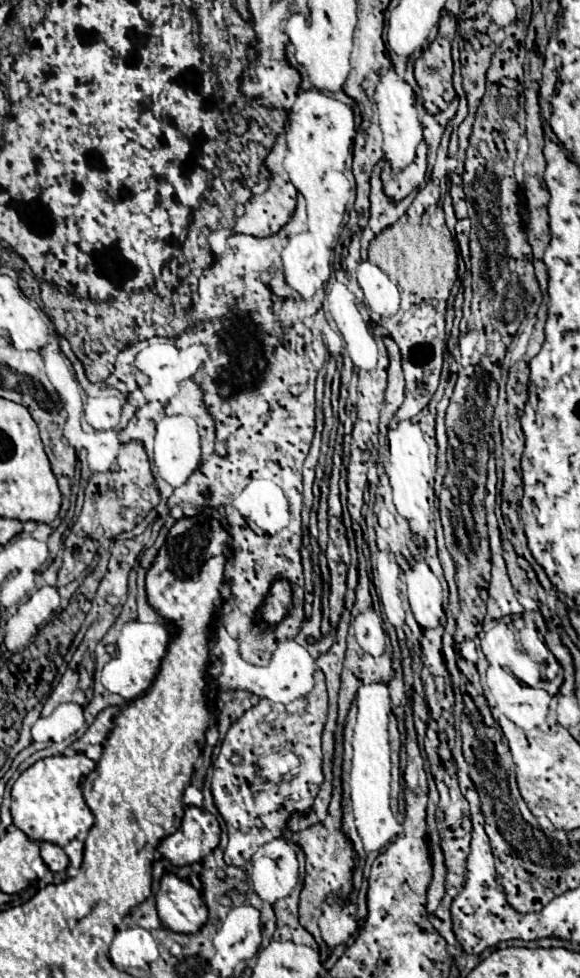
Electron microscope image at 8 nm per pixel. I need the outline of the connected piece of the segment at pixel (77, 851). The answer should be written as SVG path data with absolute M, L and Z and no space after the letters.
M73 839L73 841L71 841L69 845L65 845L63 849L65 849L71 865L73 865L75 869L79 869L79 867L81 867L81 861L83 861L83 839Z

